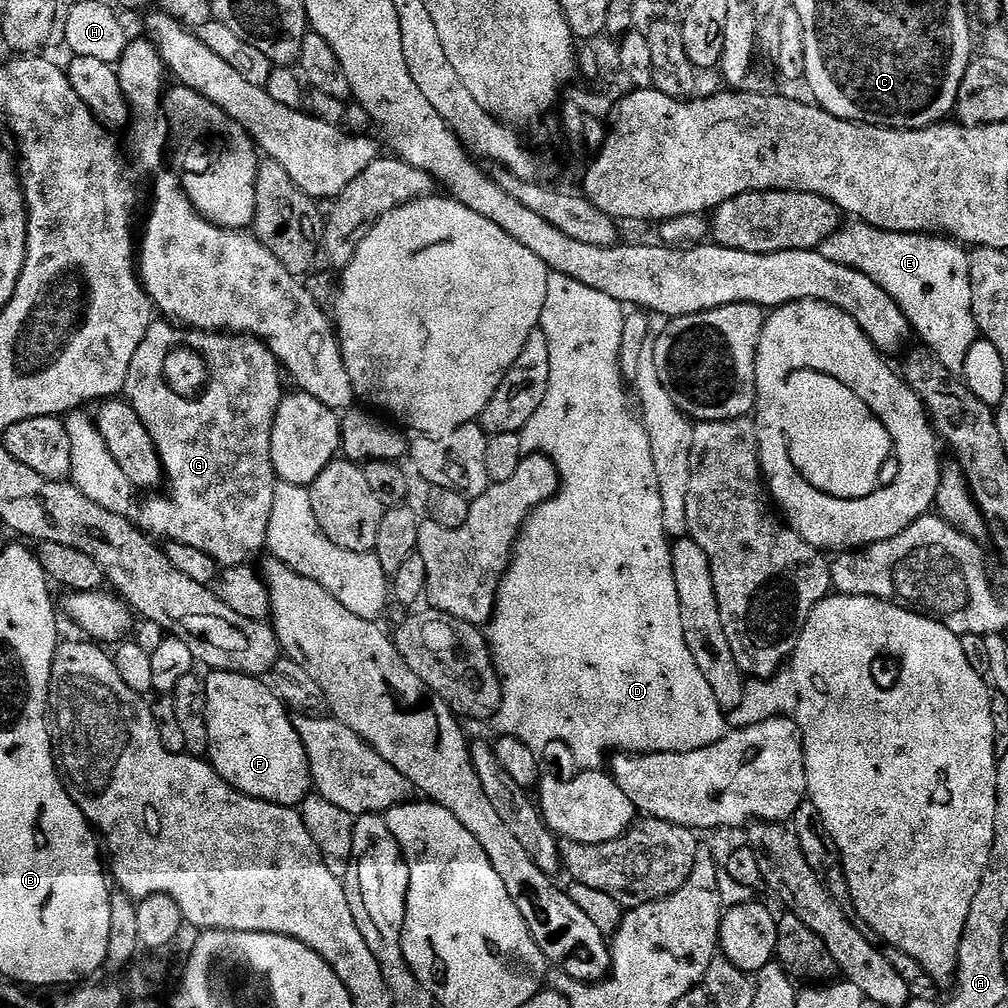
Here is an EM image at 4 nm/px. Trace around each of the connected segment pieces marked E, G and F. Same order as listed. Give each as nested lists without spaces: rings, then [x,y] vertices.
[[[848,222],[840,231],[822,242],[818,249],[830,262],[838,262],[847,268],[858,270],[873,279],[906,314],[912,324],[913,333],[924,339],[923,347],[938,357],[947,368],[963,369],[966,354],[978,338],[978,329],[972,309],[972,279],[970,278],[970,256],[959,243],[936,234],[917,234],[915,232],[884,232],[863,222]]]
[[[153,322],[146,338],[142,338],[142,346],[134,354],[134,362],[130,362],[130,374],[126,378],[124,392],[132,409],[142,418],[142,422],[154,438],[156,449],[160,452],[160,461],[166,469],[167,487],[172,487],[169,496],[156,496],[148,500],[140,508],[138,527],[141,532],[160,542],[171,542],[182,546],[194,546],[194,550],[202,550],[202,554],[210,554],[217,565],[224,568],[238,568],[249,563],[251,556],[256,556],[265,551],[270,530],[270,514],[274,514],[274,490],[277,486],[276,471],[270,454],[270,442],[274,430],[274,418],[278,414],[280,401],[286,395],[286,387],[280,381],[282,365],[271,350],[257,340],[255,336],[241,336],[223,332],[198,332],[195,330],[180,331],[168,322]]]
[[[215,670],[209,671],[207,675],[204,680],[204,689],[206,690],[206,730],[210,734],[207,759],[210,761],[212,768],[231,788],[247,796],[253,796],[271,804],[286,804],[289,806],[303,804],[304,799],[310,795],[314,788],[312,770],[308,761],[308,755],[306,754],[306,746],[302,746],[302,738],[298,734],[296,721],[290,715],[289,709],[278,699],[276,693],[272,691],[271,687],[263,679],[255,676],[244,676],[240,672],[218,672]]]

